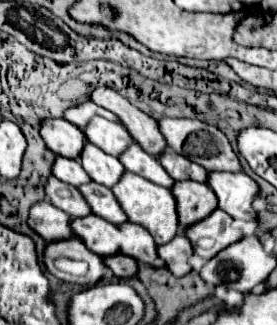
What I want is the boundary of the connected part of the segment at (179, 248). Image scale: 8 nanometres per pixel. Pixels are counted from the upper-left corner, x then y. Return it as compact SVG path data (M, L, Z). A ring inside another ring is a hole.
M178 232L178 236L174 236L174 240L168 244L158 246L158 256L174 276L186 276L192 270L188 264L188 258L192 256L192 244L186 240L186 236L182 236L182 232Z

